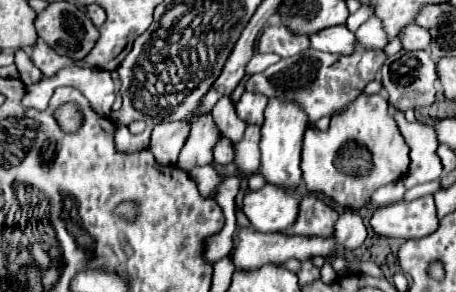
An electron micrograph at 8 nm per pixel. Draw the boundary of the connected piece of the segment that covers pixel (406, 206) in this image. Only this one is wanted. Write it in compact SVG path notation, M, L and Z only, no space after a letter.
M420 196L412 202L394 202L378 208L370 226L378 232L378 236L386 238L420 238L428 236L438 228L436 208L432 196Z

